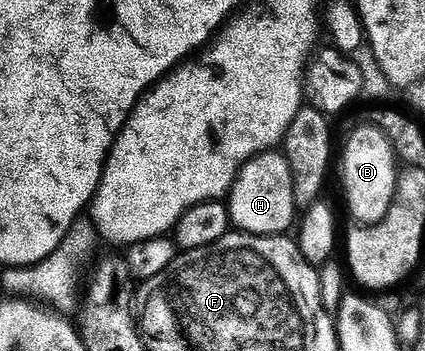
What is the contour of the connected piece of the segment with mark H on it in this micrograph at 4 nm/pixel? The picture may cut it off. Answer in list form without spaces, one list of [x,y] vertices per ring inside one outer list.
[[[271,149],[262,152],[254,159],[249,159],[242,166],[242,172],[228,196],[230,222],[239,231],[247,231],[249,235],[284,235],[296,223],[294,211],[294,174],[290,162],[281,150]]]

